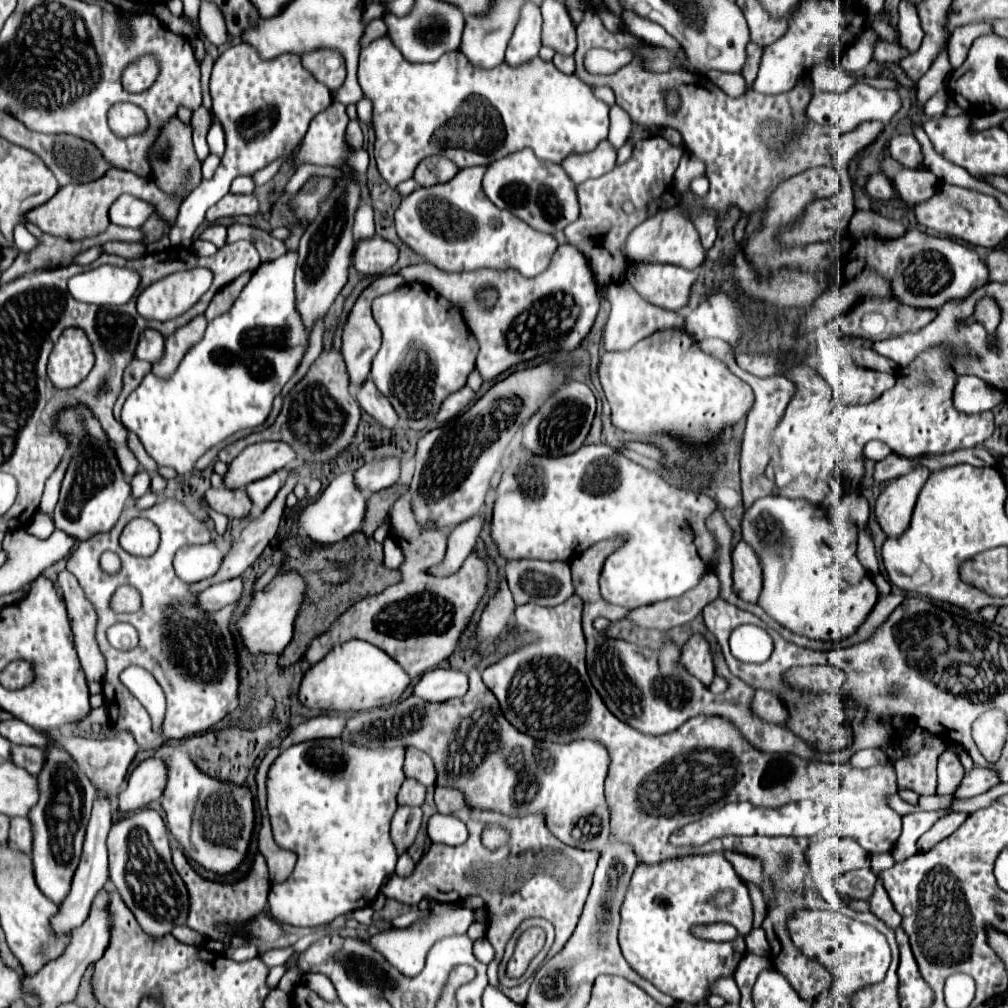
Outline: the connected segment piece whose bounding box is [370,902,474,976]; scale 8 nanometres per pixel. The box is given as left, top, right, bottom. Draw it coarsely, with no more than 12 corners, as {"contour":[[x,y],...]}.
{"contour":[[436,904],[406,928],[370,938],[404,976],[424,968],[434,942],[466,934],[474,912]]}

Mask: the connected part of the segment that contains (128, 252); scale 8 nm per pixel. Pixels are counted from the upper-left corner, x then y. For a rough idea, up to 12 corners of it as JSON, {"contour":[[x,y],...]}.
{"contour":[[108,242],[104,253],[127,260],[146,255],[140,243]]}

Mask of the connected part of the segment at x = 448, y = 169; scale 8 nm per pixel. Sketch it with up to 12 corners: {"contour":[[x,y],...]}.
{"contour":[[430,156],[414,170],[418,186],[454,178],[458,168],[444,156]]}

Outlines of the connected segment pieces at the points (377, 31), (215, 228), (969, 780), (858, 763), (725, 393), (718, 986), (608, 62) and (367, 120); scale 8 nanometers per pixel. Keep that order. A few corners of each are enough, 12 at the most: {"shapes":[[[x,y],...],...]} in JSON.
{"shapes":[[[370,22],[366,26],[360,48],[372,40],[386,36],[384,22]],[[206,226],[200,240],[222,248],[226,244],[226,226]],[[974,766],[958,784],[954,798],[972,798],[990,790],[994,770]],[[880,748],[858,750],[848,760],[854,768],[892,762]],[[684,328],[604,354],[612,424],[712,442],[754,392]],[[732,978],[716,980],[712,994],[728,1004],[740,1002],[738,986]],[[632,50],[588,52],[590,74],[614,74],[634,58]],[[362,98],[358,102],[358,118],[372,126],[372,104]]]}

